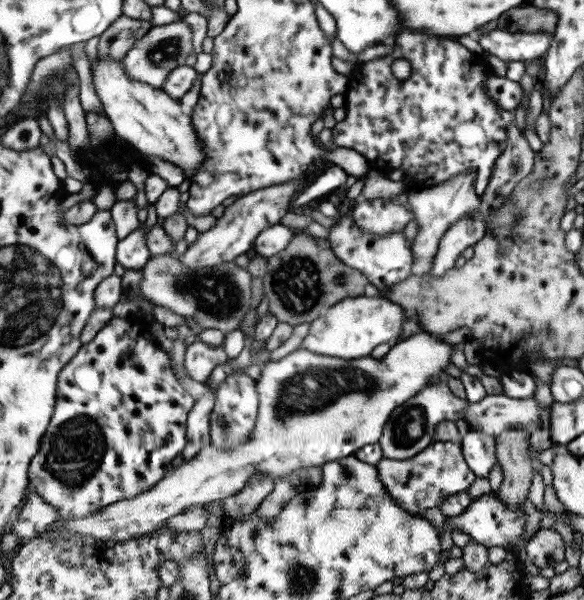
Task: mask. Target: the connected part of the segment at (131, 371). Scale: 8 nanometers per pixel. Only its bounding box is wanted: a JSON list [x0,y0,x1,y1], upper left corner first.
[29,316,196,520]

